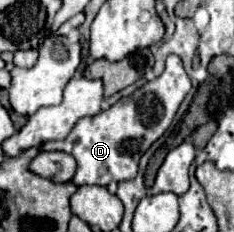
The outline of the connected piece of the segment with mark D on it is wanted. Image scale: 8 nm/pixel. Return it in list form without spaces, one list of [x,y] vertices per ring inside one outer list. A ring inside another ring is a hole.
[[[177,55],[167,59],[163,75],[145,83],[133,91],[125,101],[111,105],[107,111],[97,113],[95,117],[83,117],[77,121],[73,131],[61,141],[47,141],[39,151],[63,151],[73,155],[77,161],[77,171],[71,179],[73,185],[103,185],[111,181],[133,179],[139,167],[141,155],[165,133],[171,125],[183,97],[189,93],[191,81],[183,69],[183,63]]]

